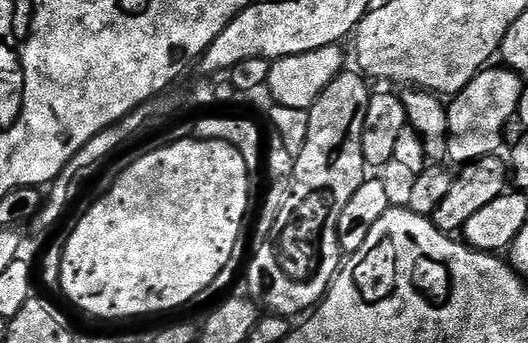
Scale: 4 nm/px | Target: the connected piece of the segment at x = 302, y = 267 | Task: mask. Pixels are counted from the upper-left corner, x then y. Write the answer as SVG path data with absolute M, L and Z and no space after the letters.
M344 70L337 78L333 78L333 82L329 82L329 86L325 86L325 90L309 110L309 138L305 138L305 146L295 158L295 180L291 184L291 195L281 206L273 230L262 241L263 245L256 250L255 257L247 268L246 291L250 299L262 305L268 313L288 318L310 313L326 296L344 263L345 253L341 239L343 211L369 176L365 154L361 150L365 114L369 114L369 102L373 95L373 88L366 82L368 83L358 71Z

